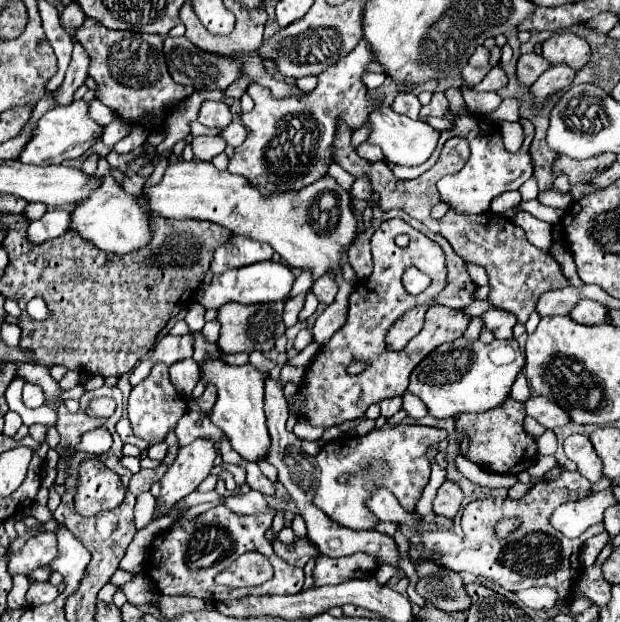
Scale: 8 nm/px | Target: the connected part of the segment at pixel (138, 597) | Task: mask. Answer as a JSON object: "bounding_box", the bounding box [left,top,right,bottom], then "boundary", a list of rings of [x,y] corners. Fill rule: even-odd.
{"bounding_box":[118,575,158,605],"boundary":[[[138,575],[132,581],[124,583],[118,587],[130,603],[134,605],[142,605],[142,603],[154,603],[154,599],[158,599],[158,591],[154,589],[154,585],[150,585],[150,581],[146,581],[146,577]]]}

